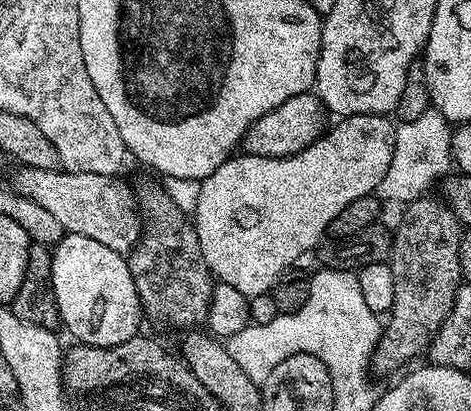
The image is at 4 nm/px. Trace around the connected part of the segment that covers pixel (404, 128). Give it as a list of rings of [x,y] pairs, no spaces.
[[[426,109],[420,118],[399,122],[395,128],[393,155],[388,171],[376,190],[385,202],[396,201],[400,205],[423,196],[433,182],[447,176],[453,166],[453,134],[451,124],[438,109]]]

